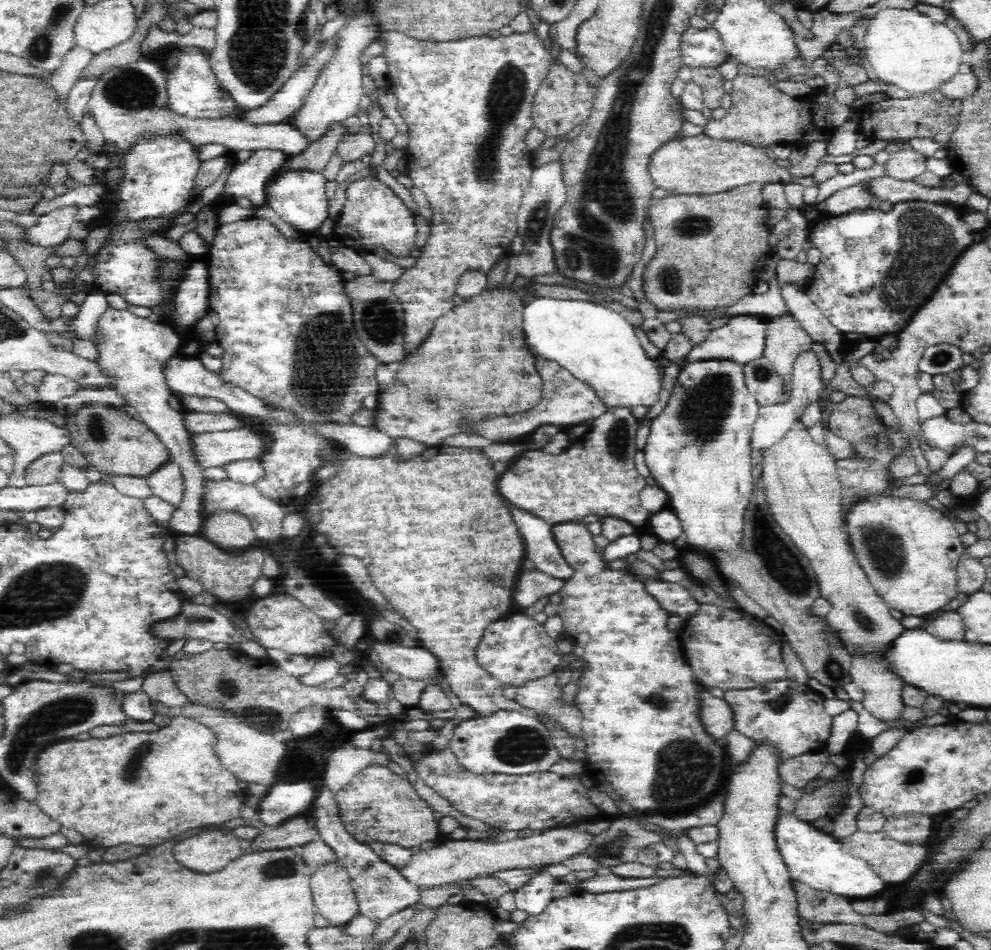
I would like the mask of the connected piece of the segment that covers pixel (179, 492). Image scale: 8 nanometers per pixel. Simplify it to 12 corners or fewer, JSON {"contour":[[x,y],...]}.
{"contour":[[172,462],[146,478],[151,493],[173,510],[186,496],[186,479]]}

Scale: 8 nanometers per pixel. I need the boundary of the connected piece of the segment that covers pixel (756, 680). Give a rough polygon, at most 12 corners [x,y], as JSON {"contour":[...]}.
{"contour":[[711,604],[682,632],[704,689],[785,677],[779,630]]}

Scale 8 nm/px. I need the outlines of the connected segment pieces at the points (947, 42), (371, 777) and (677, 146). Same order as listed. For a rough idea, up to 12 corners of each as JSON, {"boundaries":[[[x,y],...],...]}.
{"boundaries":[[[914,9],[867,26],[868,64],[913,97],[941,90],[964,54],[954,30]],[[374,760],[336,794],[364,844],[441,834],[408,779]],[[678,138],[650,160],[656,186],[710,195],[792,183],[766,147]]]}

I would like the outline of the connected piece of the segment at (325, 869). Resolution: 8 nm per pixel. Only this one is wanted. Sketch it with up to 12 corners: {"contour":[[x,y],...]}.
{"contour":[[337,856],[310,872],[315,910],[335,927],[355,916],[348,869]]}

